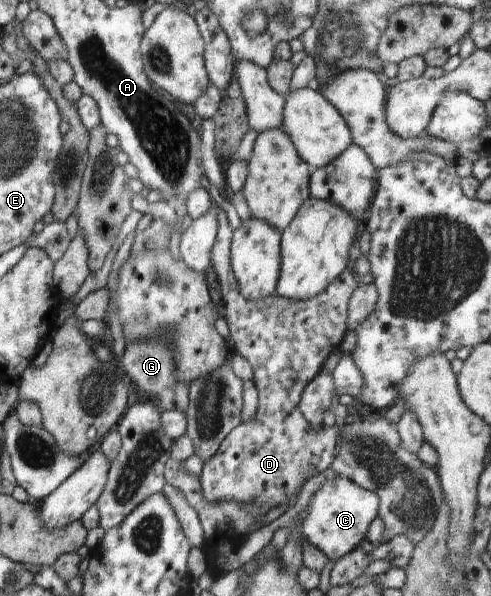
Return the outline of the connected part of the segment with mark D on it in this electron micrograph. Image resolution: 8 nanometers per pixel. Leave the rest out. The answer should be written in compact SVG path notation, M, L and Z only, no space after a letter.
M213 202L211 210L218 219L218 232L215 245L212 247L210 261L218 277L222 300L225 305L225 321L227 321L233 347L236 353L244 357L253 370L252 380L258 391L258 407L254 418L248 423L234 427L219 444L217 453L203 464L200 474L200 491L202 498L213 504L236 502L246 506L251 516L265 515L272 507L289 505L286 511L294 506L296 497L302 486L313 475L323 473L333 463L339 450L341 437L341 421L331 427L323 426L317 432L303 417L298 408L301 394L307 384L323 370L323 361L331 353L339 350L341 340L349 330L347 327L348 301L358 286L360 278L350 266L343 270L327 287L325 291L306 300L292 300L271 294L255 300L245 299L240 294L236 277L230 262L230 243L232 242L231 227L226 213Z

